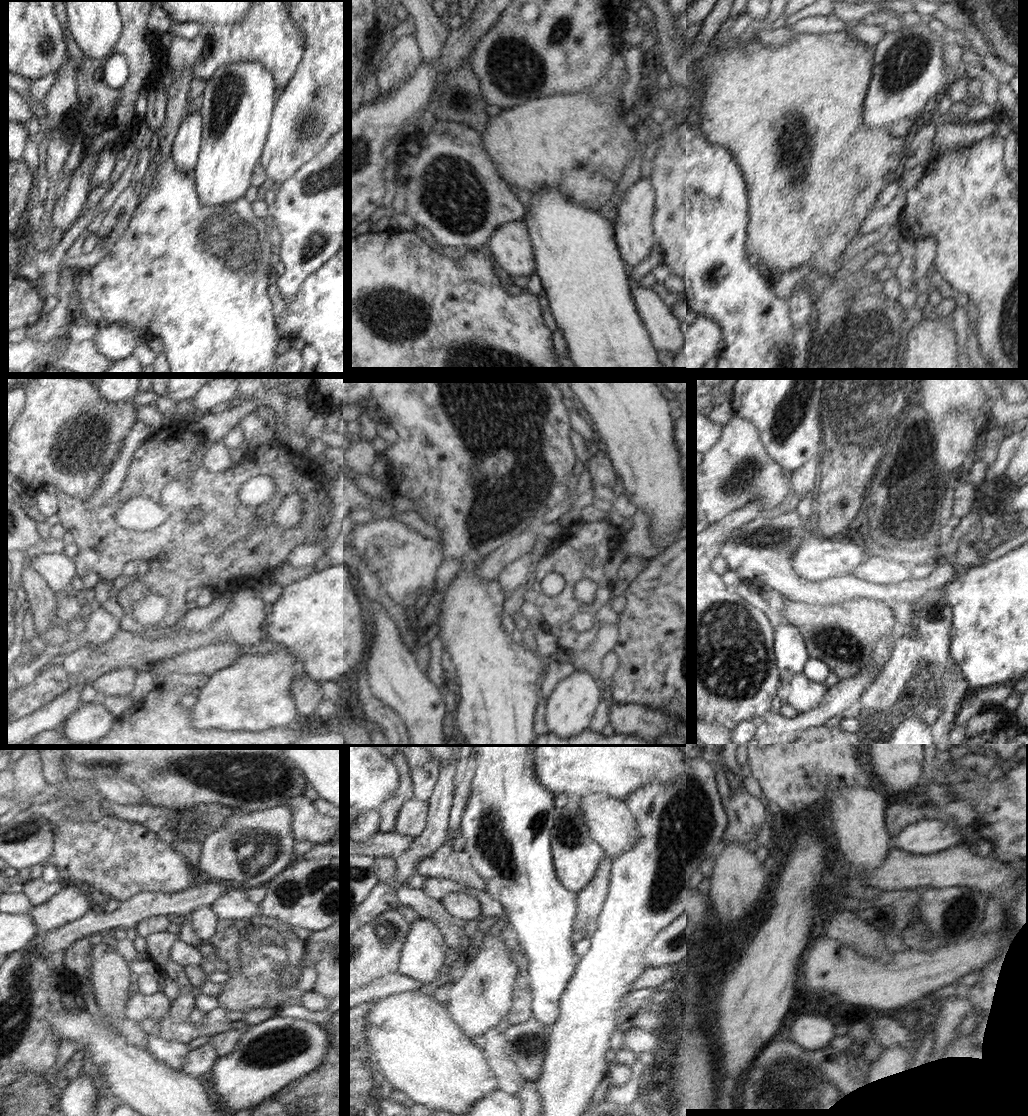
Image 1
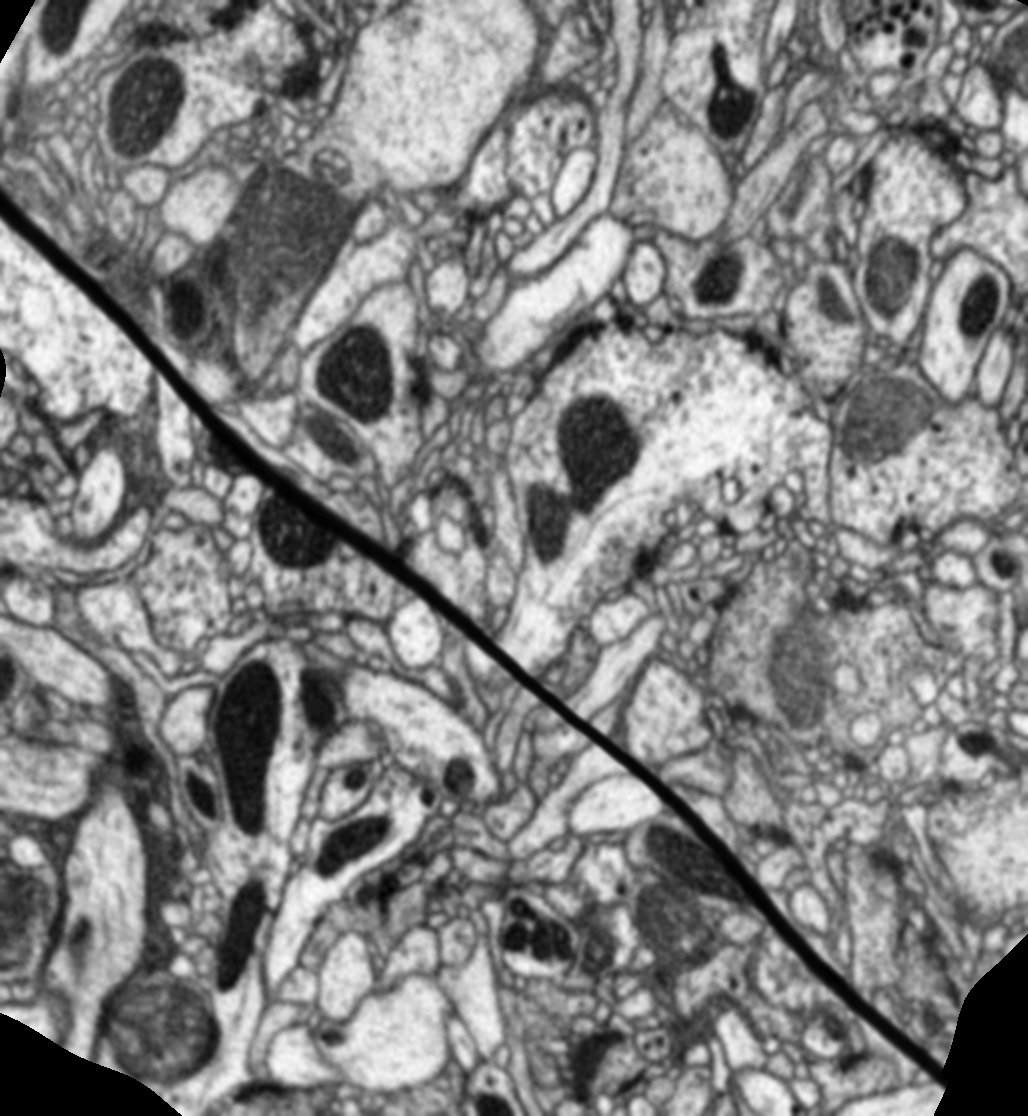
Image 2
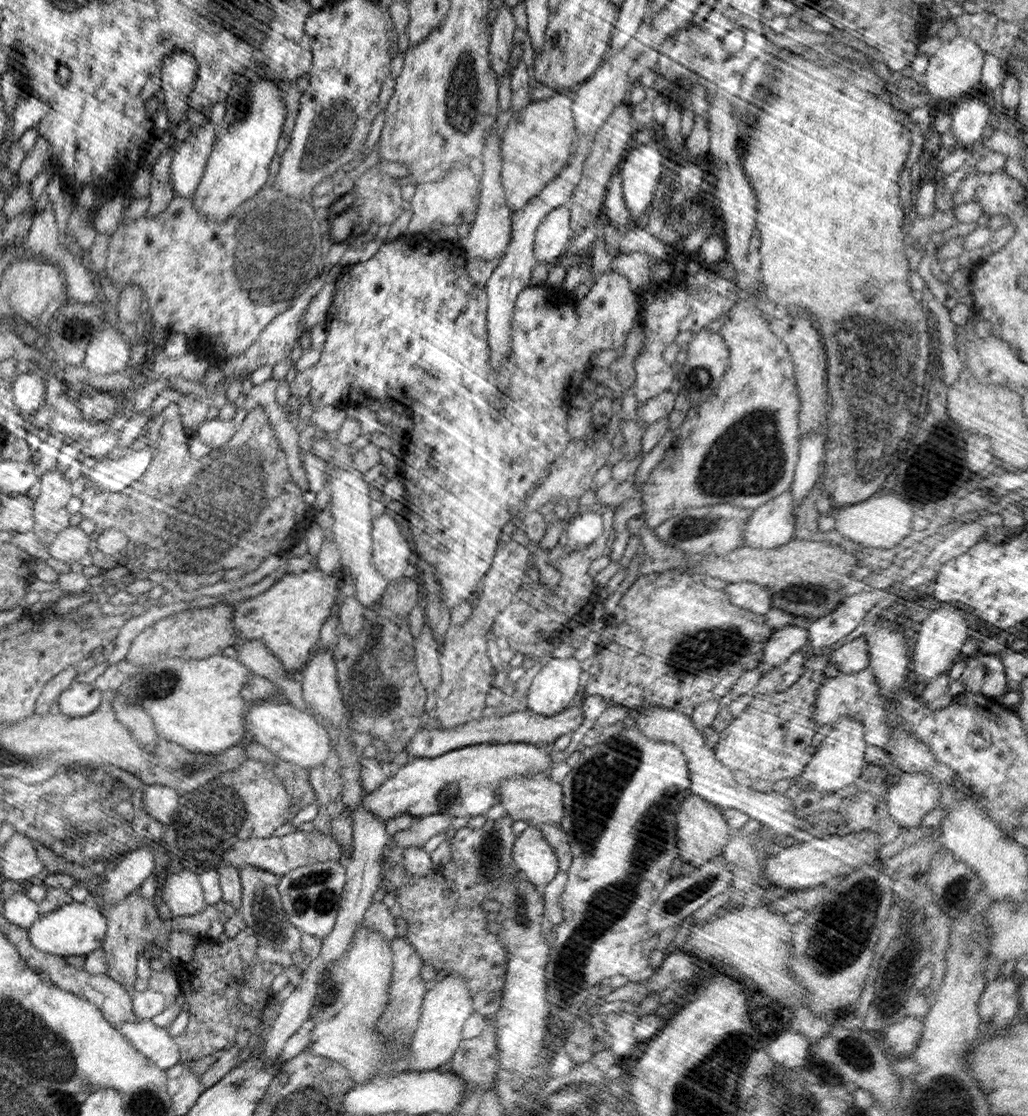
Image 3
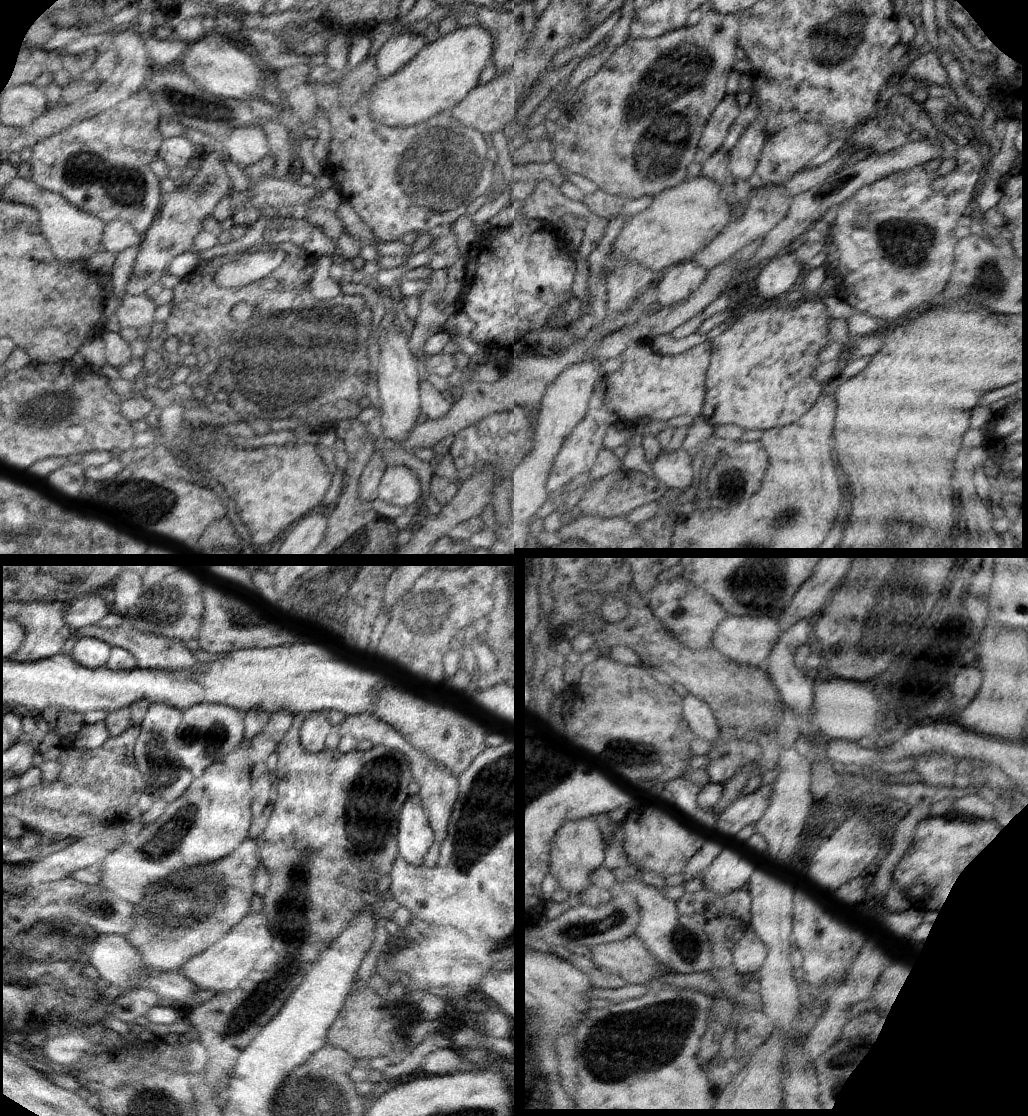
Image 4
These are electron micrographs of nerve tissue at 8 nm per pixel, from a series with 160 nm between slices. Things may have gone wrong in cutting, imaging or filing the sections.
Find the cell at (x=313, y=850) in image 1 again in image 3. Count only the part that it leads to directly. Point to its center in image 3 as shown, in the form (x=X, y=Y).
(x=416, y=836)

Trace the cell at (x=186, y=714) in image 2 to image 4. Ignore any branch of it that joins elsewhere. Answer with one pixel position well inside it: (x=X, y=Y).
(x=578, y=850)

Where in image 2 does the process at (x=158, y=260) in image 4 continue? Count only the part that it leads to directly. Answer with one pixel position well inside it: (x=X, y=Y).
(x=923, y=750)

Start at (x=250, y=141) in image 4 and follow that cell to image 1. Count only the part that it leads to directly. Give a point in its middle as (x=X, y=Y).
(x=122, y=383)

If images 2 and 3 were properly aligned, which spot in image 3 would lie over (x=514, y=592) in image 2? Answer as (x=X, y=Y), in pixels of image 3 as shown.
(x=487, y=578)

